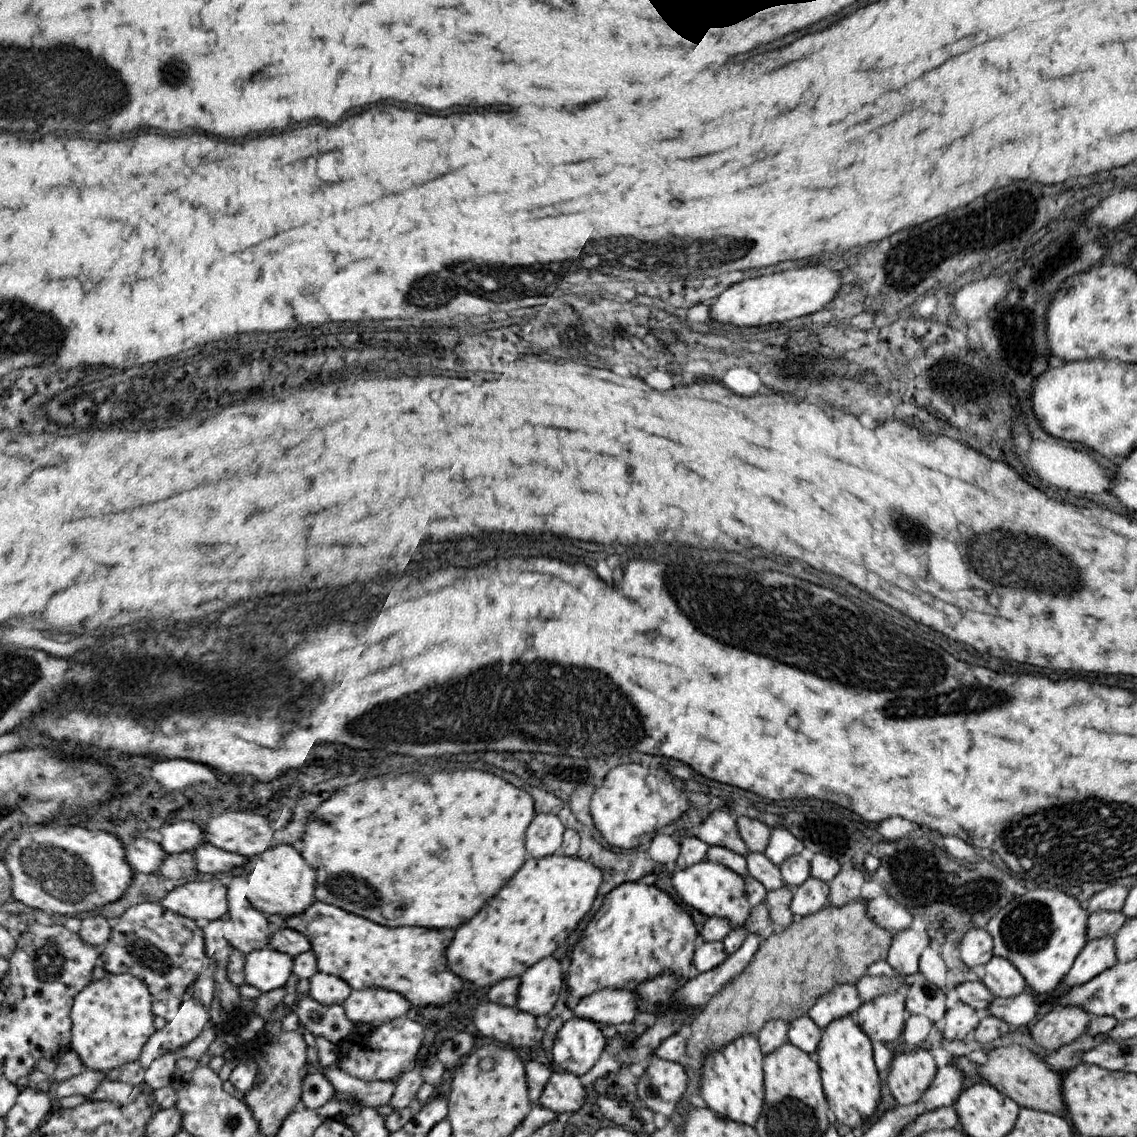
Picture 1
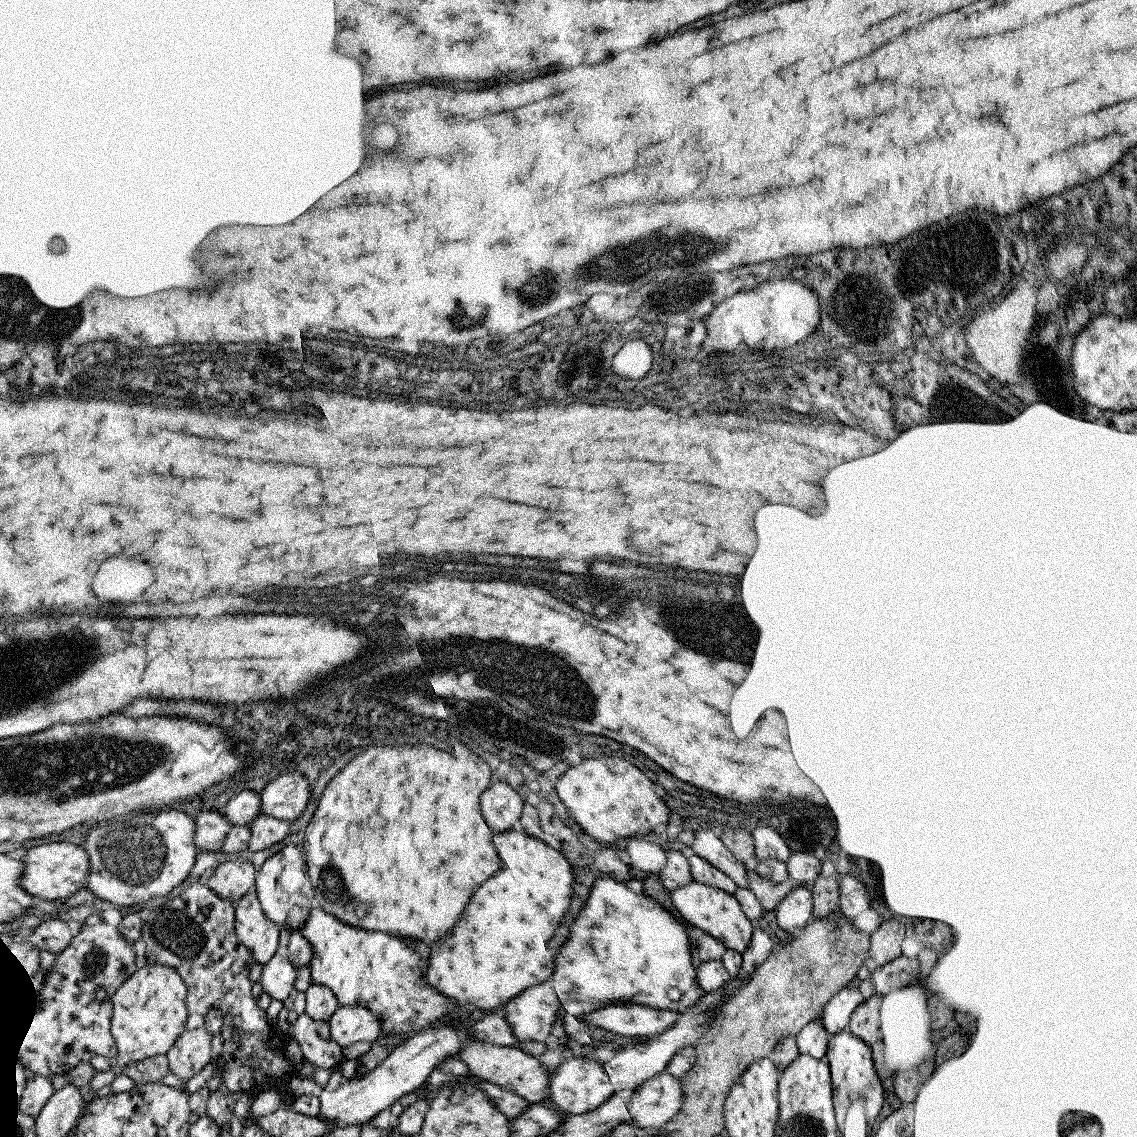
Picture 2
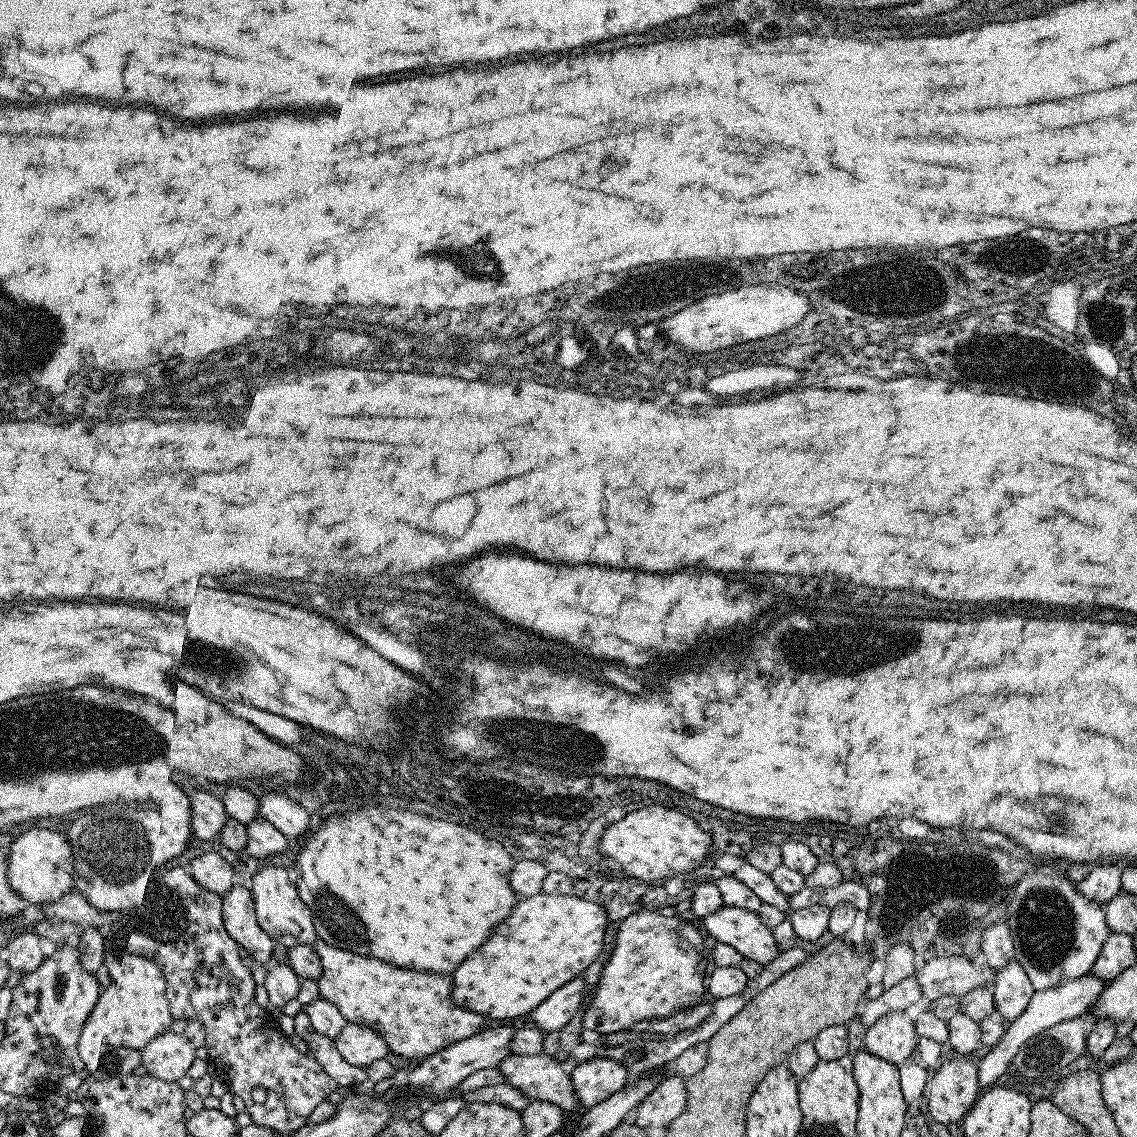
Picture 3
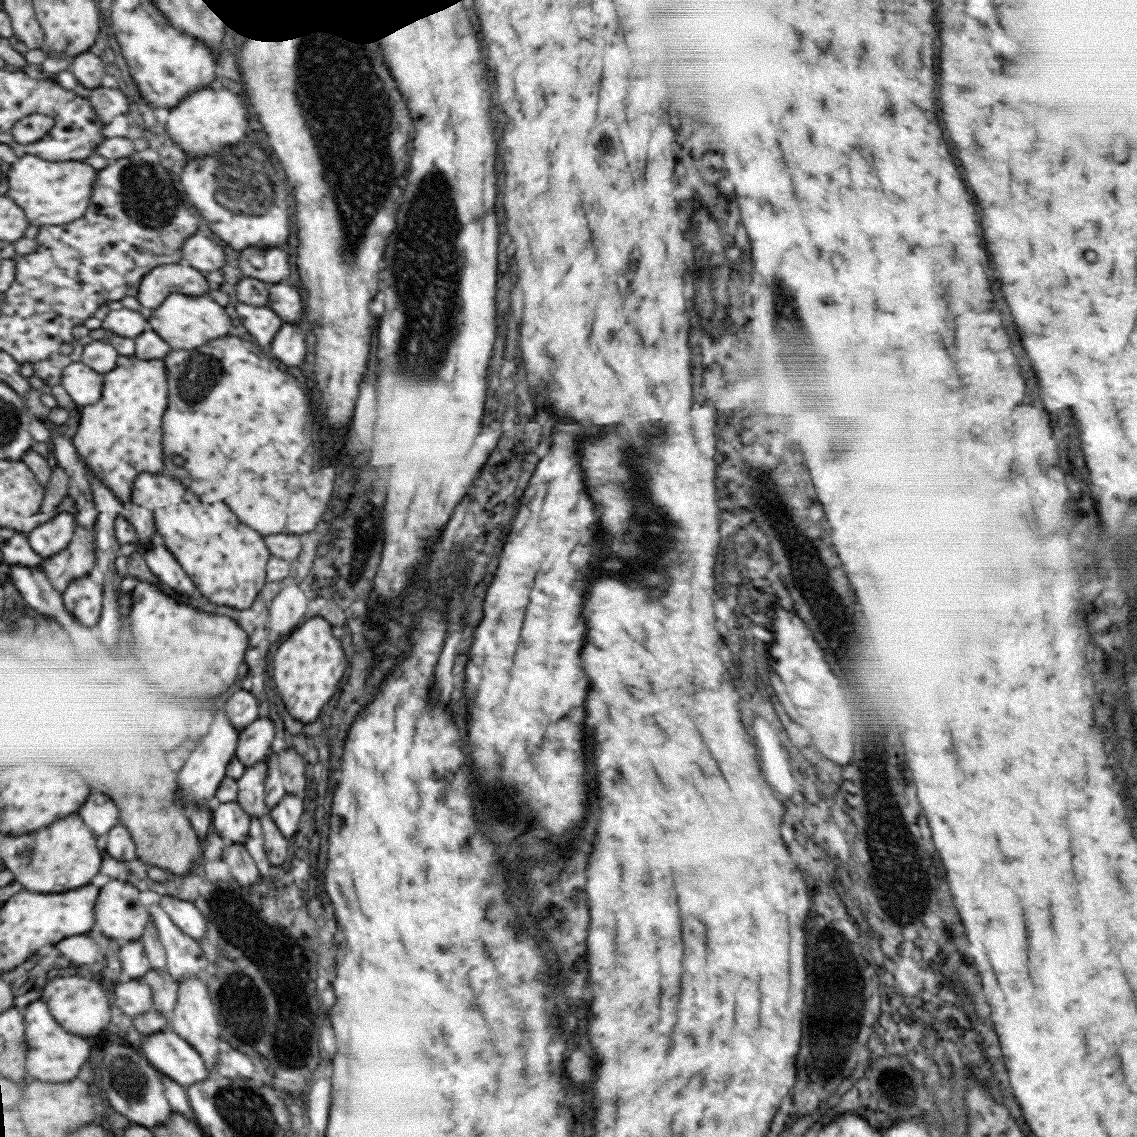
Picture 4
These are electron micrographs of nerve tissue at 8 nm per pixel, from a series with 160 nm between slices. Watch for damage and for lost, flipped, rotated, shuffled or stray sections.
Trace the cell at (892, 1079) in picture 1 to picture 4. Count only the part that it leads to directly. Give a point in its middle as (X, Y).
(78, 1003)

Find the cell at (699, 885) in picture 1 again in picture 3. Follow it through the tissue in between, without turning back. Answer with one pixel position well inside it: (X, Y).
(736, 927)

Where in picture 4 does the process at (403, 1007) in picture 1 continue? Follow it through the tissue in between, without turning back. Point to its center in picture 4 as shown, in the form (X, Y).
(80, 381)

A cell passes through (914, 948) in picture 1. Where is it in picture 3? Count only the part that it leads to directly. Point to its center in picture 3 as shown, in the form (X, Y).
(900, 963)

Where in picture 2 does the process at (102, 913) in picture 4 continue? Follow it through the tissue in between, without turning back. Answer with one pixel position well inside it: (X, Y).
(875, 1019)

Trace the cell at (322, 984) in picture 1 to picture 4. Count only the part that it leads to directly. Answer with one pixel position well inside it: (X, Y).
(99, 355)

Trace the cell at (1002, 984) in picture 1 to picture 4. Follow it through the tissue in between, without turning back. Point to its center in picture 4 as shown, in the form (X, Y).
(176, 1060)

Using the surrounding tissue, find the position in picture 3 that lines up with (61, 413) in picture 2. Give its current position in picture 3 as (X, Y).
(42, 439)

